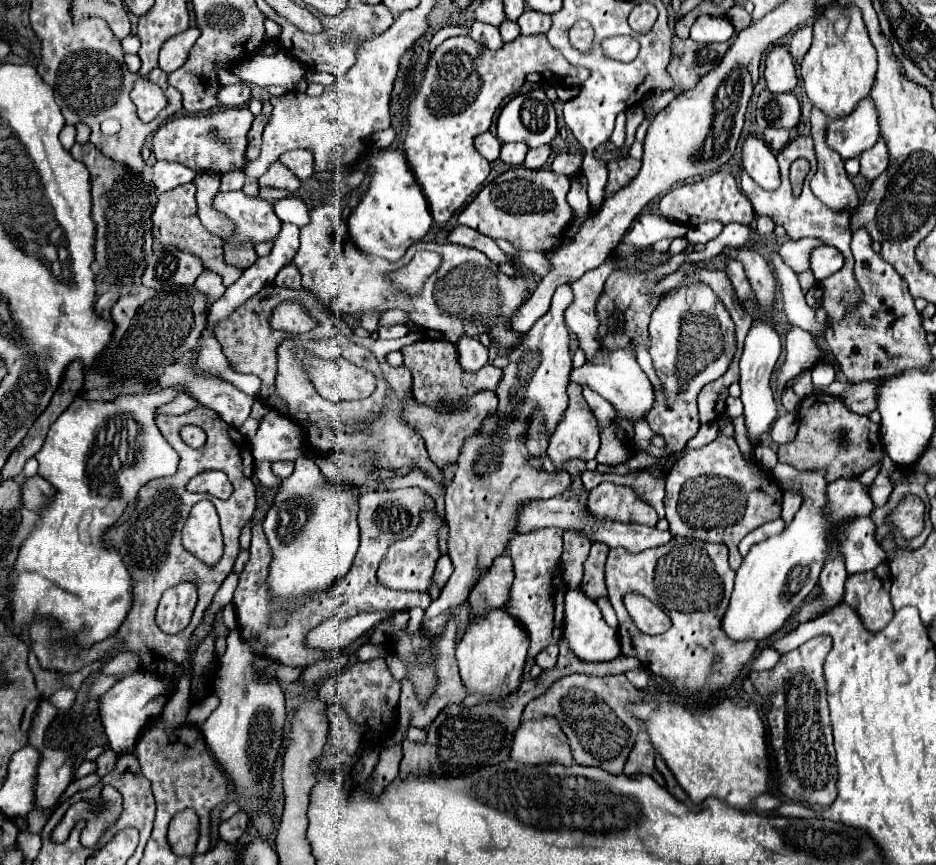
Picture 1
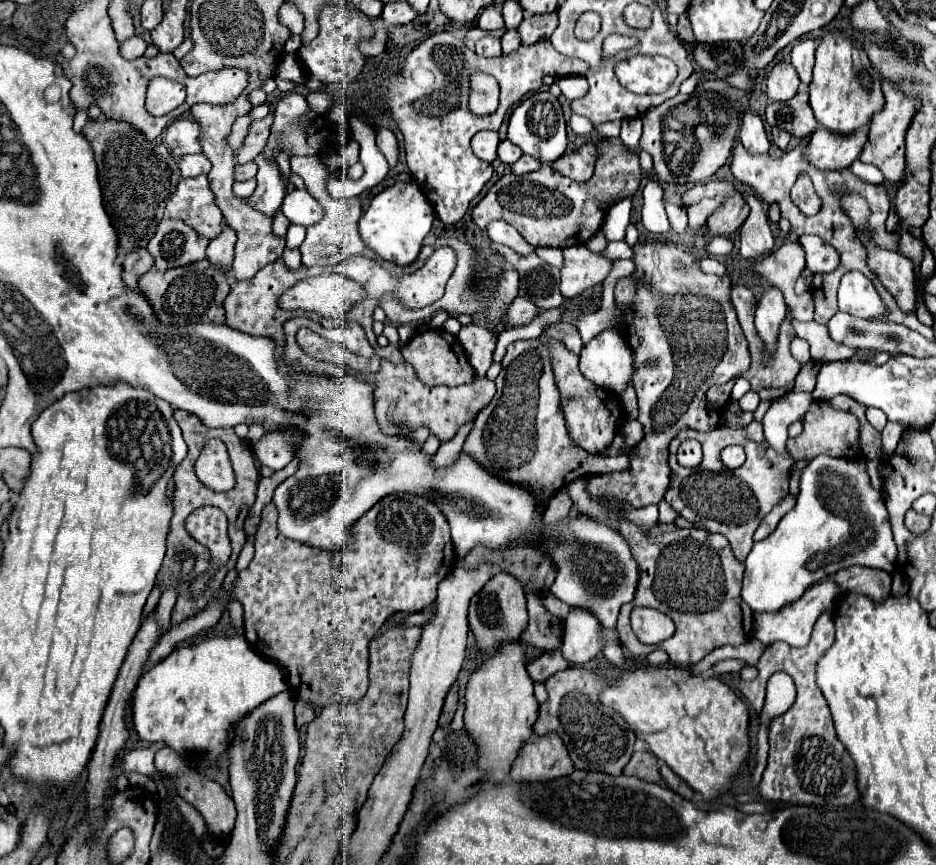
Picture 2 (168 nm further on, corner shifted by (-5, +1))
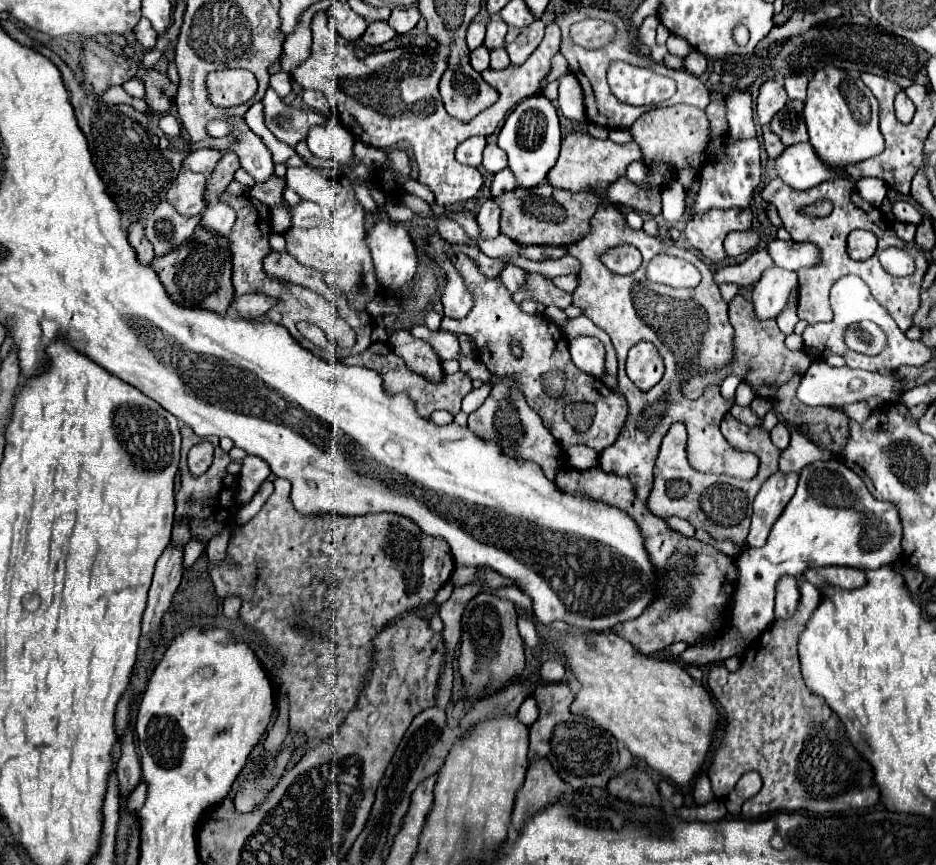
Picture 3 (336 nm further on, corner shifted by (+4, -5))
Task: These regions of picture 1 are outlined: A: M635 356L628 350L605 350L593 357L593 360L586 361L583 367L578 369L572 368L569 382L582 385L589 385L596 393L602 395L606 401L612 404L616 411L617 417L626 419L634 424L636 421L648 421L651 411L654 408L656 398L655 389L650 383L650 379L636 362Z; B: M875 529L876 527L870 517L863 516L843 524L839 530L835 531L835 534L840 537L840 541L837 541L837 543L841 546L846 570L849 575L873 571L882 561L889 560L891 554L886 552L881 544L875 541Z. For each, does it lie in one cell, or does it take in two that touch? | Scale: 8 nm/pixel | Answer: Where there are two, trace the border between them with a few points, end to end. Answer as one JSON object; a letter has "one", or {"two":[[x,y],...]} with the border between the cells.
{"A":"one","B":"one"}

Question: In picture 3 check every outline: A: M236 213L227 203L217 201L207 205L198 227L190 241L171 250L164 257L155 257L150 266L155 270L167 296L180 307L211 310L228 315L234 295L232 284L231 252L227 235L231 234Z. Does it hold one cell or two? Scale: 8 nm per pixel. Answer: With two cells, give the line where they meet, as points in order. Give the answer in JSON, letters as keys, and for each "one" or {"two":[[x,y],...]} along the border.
{"A":{"two":[[199,225],[216,236],[226,237]]}}

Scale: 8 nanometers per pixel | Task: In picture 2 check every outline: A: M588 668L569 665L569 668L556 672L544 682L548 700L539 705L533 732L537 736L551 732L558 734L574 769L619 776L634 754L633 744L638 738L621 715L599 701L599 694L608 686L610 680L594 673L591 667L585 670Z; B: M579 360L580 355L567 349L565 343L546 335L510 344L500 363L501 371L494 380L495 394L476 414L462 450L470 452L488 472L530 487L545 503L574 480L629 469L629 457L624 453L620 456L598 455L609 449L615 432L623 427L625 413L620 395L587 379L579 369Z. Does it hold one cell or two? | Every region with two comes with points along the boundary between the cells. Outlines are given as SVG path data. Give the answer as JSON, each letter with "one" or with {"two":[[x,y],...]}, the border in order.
{"A":"one","B":{"two":[[538,338],[548,351],[568,435],[589,453],[597,455]]}}

